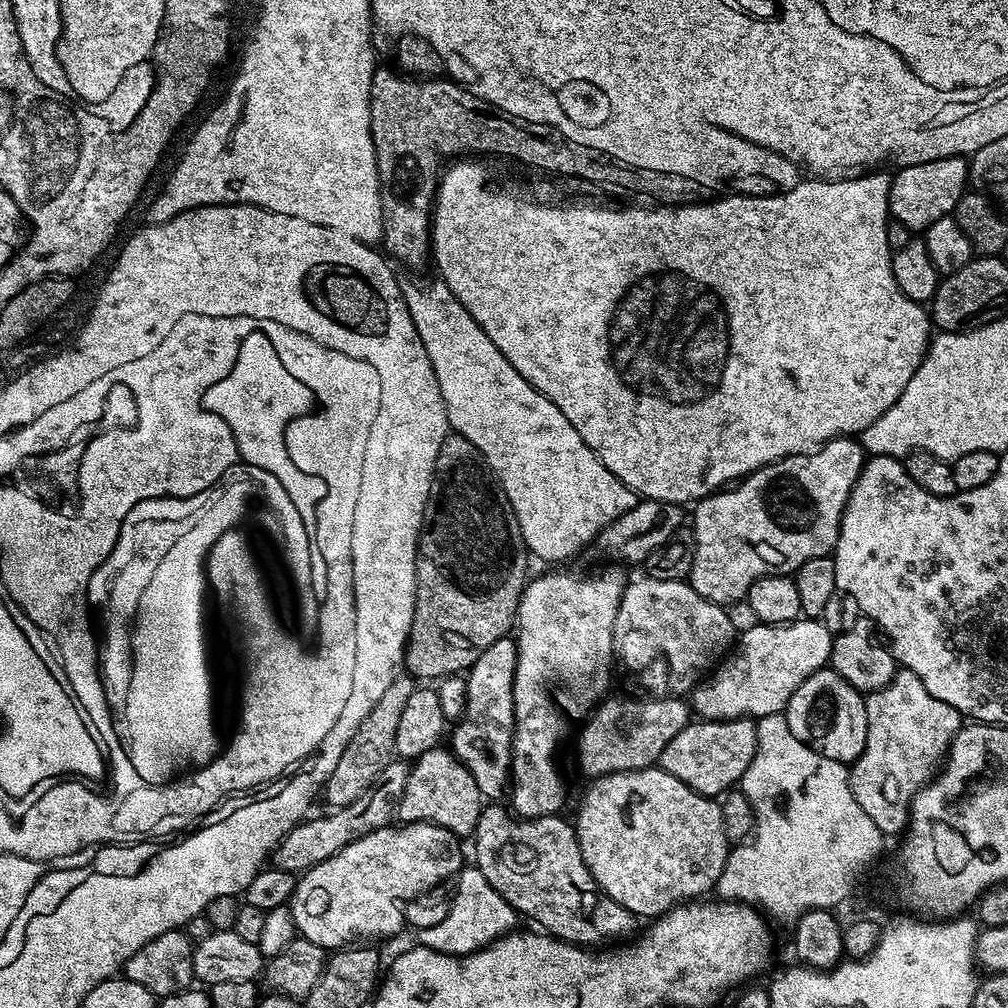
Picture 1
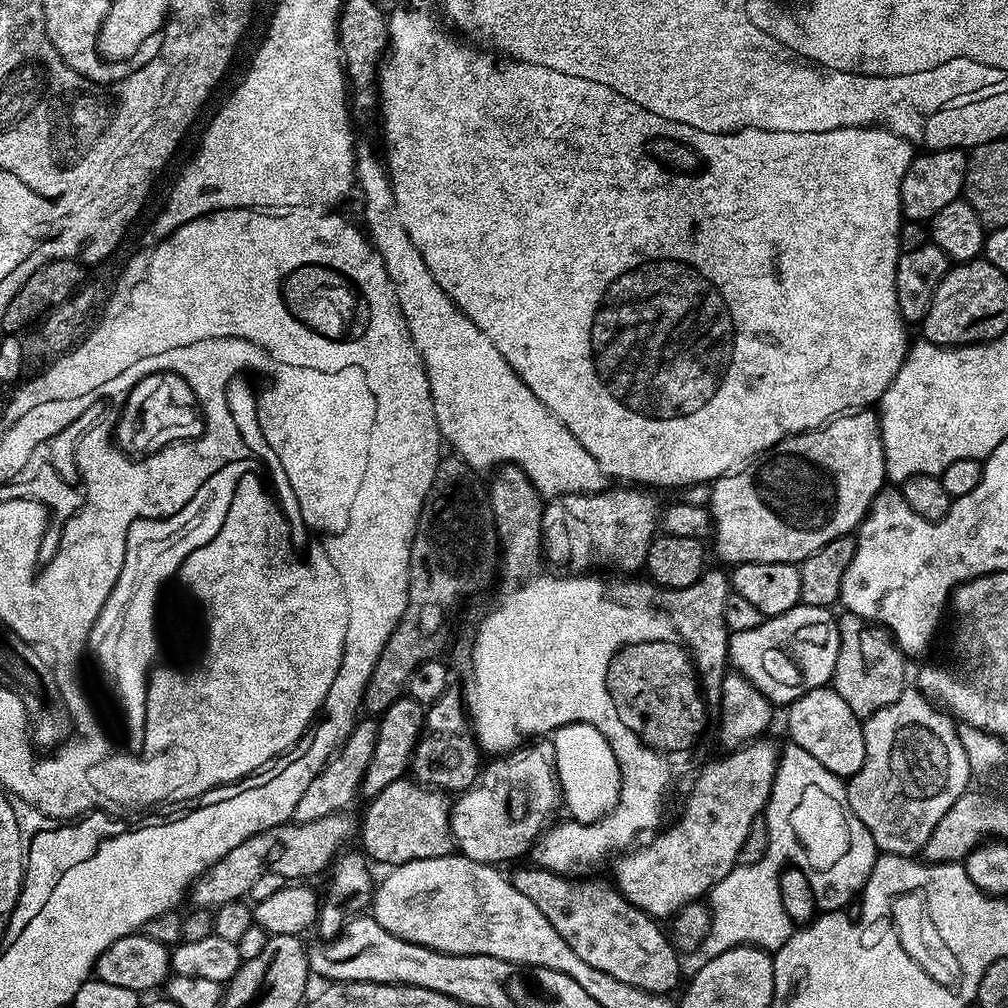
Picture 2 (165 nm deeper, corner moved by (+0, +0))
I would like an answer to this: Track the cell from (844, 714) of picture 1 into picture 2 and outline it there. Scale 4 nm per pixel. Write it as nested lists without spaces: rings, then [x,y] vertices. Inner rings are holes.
[[[830,686],[815,688],[802,694],[793,704],[787,705],[786,712],[788,712],[788,732],[792,735],[789,736],[791,743],[802,746],[802,750],[806,750],[806,754],[818,758],[818,762],[822,762],[822,766],[826,766],[826,770],[830,770],[835,776],[850,778],[860,769],[866,754],[861,717],[856,716],[854,710],[850,710],[850,706],[846,706],[846,702],[842,702],[842,698]]]

